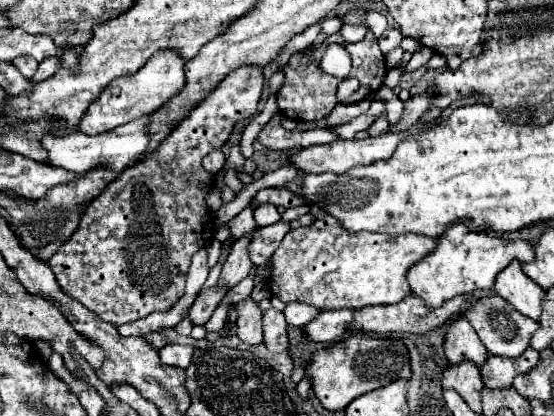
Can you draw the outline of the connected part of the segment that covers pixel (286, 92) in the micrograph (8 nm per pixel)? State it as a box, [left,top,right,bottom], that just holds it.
[278,45,340,121]

